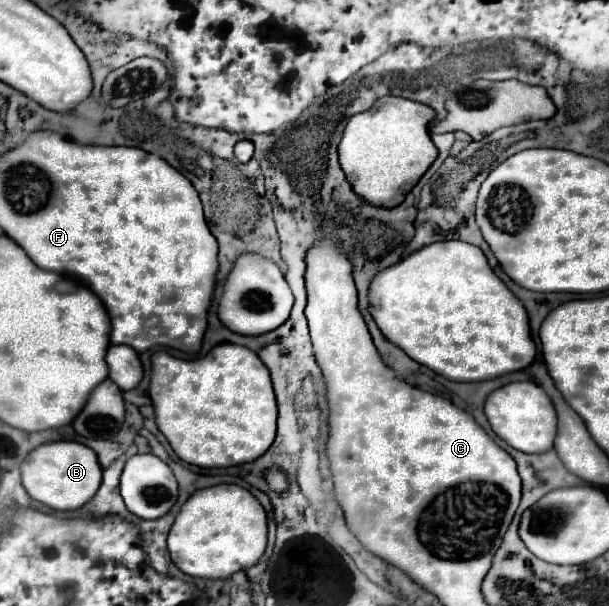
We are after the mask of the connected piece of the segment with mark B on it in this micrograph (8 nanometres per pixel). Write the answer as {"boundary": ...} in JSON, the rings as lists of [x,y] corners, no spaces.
{"boundary":[[[57,441],[39,445],[35,451],[31,451],[21,465],[21,477],[23,487],[35,501],[45,503],[57,511],[73,511],[93,499],[101,485],[103,469],[95,451],[87,445],[81,445],[77,441]]]}

